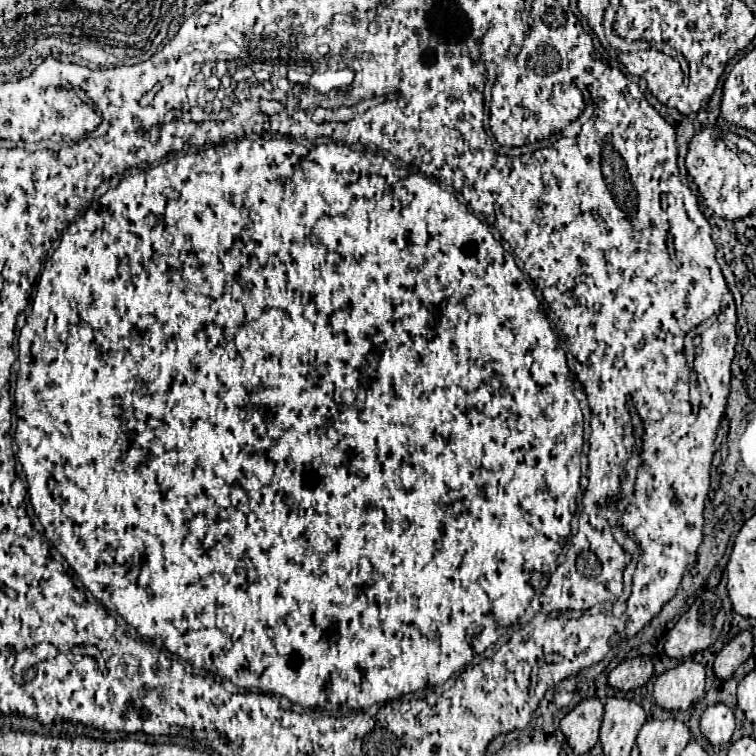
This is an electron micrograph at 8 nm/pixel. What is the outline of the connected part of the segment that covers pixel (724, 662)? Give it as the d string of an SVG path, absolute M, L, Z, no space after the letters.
M741 631L731 643L727 643L715 657L713 673L717 679L731 679L735 669L747 661L753 651L753 637L749 631Z

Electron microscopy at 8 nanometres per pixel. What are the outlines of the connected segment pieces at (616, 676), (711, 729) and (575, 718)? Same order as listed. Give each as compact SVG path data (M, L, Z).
M635 657L619 663L607 677L609 685L619 691L631 691L643 687L653 675L653 663L649 657Z
M723 703L711 705L703 711L703 715L699 719L699 727L701 727L703 737L711 745L727 745L735 731L733 711Z
M593 697L581 701L575 709L571 709L559 723L561 733L571 745L575 755L589 753L599 741L599 727L603 719L603 703Z

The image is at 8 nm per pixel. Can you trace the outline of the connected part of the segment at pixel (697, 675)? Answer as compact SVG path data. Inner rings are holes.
M693 659L665 671L655 681L655 703L667 711L687 711L705 693L705 667Z

